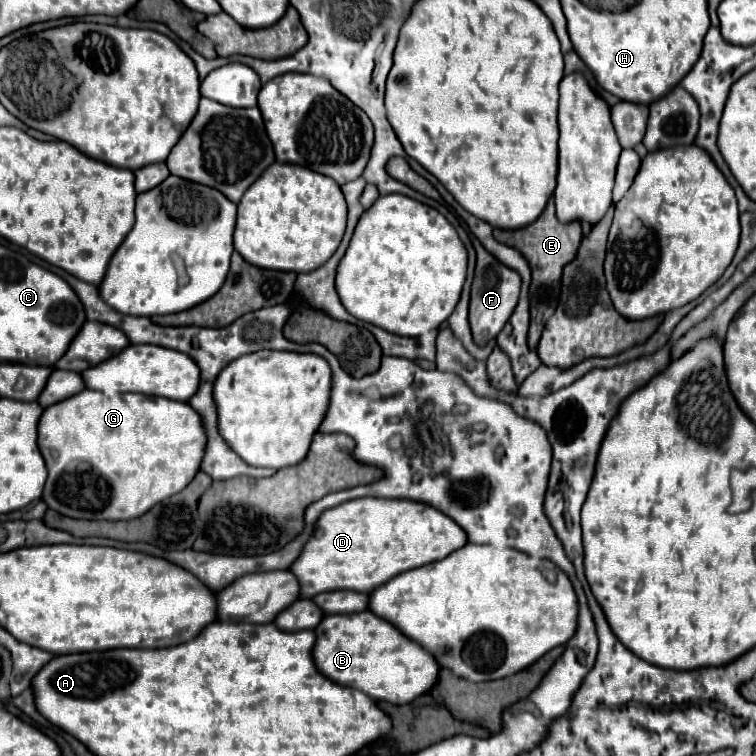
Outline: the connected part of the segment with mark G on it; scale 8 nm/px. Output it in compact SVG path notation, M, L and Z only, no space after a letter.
M83 389L81 393L63 399L51 407L47 407L39 419L39 451L47 463L47 483L43 489L43 501L47 503L49 509L53 511L65 511L63 515L73 517L73 519L109 519L109 521L119 521L119 519L135 519L143 513L147 513L153 505L157 505L159 501L183 491L187 487L187 483L191 481L191 477L195 477L195 473L199 471L201 459L203 459L203 445L205 445L205 431L203 431L203 423L201 417L187 405L187 403L179 403L179 401L171 401L171 399L161 399L161 397L147 397L143 393L121 393L121 391L95 391L95 389Z

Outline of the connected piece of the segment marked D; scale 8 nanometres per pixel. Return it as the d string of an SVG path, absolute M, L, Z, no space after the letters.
M351 499L325 509L289 571L299 581L299 597L349 589L371 593L391 577L445 559L467 543L465 531L431 505L407 499Z

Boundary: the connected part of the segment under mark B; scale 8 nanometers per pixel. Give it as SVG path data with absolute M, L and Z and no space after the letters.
M371 611L325 615L313 631L317 637L313 645L315 667L321 675L341 687L357 689L371 699L391 705L405 705L429 691L437 681L439 665L435 665L433 657Z

